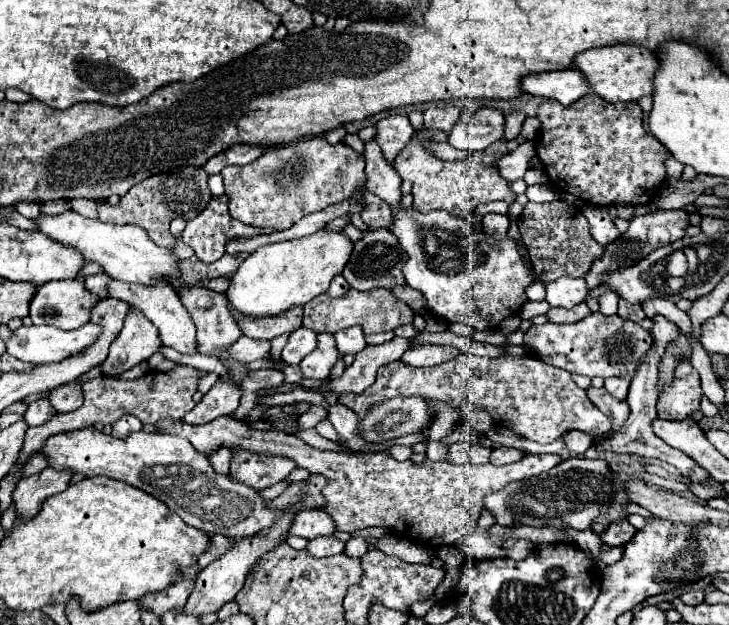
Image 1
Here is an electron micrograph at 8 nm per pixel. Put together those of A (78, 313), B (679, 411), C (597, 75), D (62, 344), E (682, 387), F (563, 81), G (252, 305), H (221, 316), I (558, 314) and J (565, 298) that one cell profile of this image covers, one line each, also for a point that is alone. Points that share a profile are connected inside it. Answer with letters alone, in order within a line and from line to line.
A
B E
C
D
F
G
H
I
J

